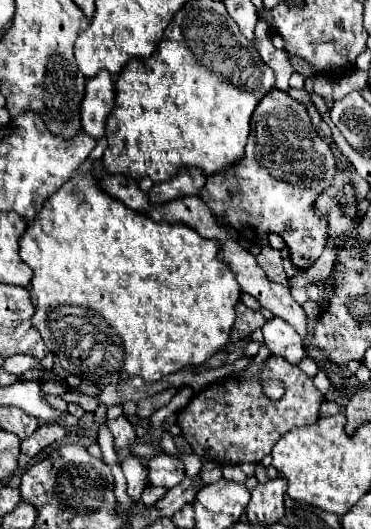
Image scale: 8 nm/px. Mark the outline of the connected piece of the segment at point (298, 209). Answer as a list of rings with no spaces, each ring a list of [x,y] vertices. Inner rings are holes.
[[[272,89],[260,101],[260,105],[252,115],[252,129],[250,129],[244,159],[232,171],[224,171],[224,175],[212,175],[212,179],[206,181],[206,185],[198,195],[214,213],[220,225],[226,223],[228,227],[238,229],[240,235],[252,243],[256,243],[256,223],[268,223],[268,233],[278,233],[286,241],[294,267],[306,271],[320,257],[328,239],[328,221],[324,221],[314,213],[314,201],[326,187],[334,183],[334,175],[336,175],[336,161],[330,151],[330,143],[316,133],[306,113],[306,107],[290,99],[284,91]],[[224,183],[234,183],[238,195],[226,197]],[[286,223],[292,223],[290,231],[286,229]]]

